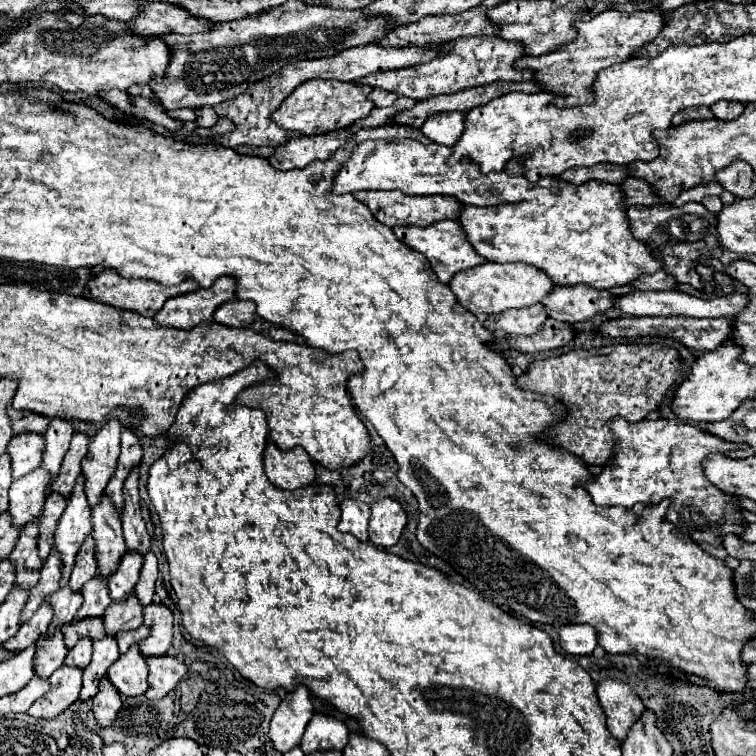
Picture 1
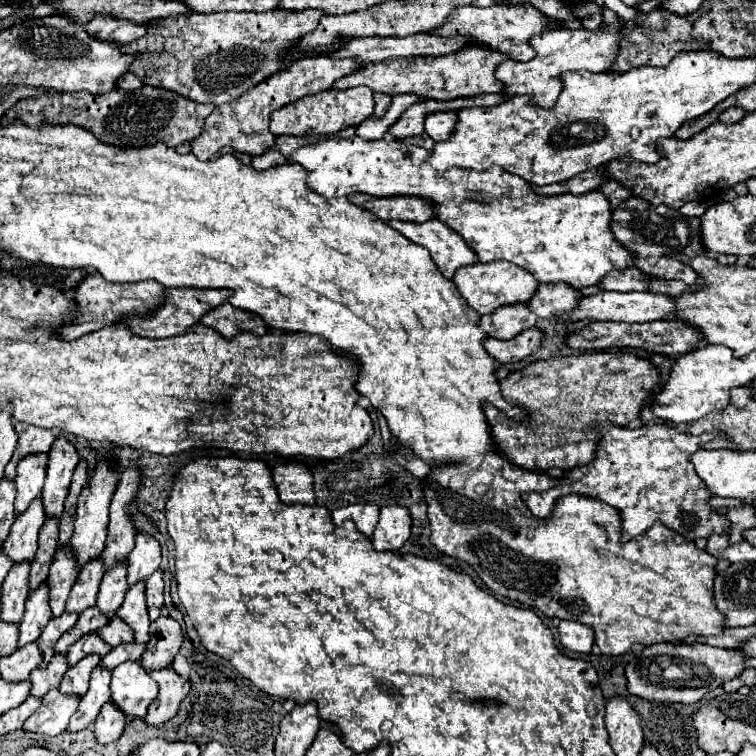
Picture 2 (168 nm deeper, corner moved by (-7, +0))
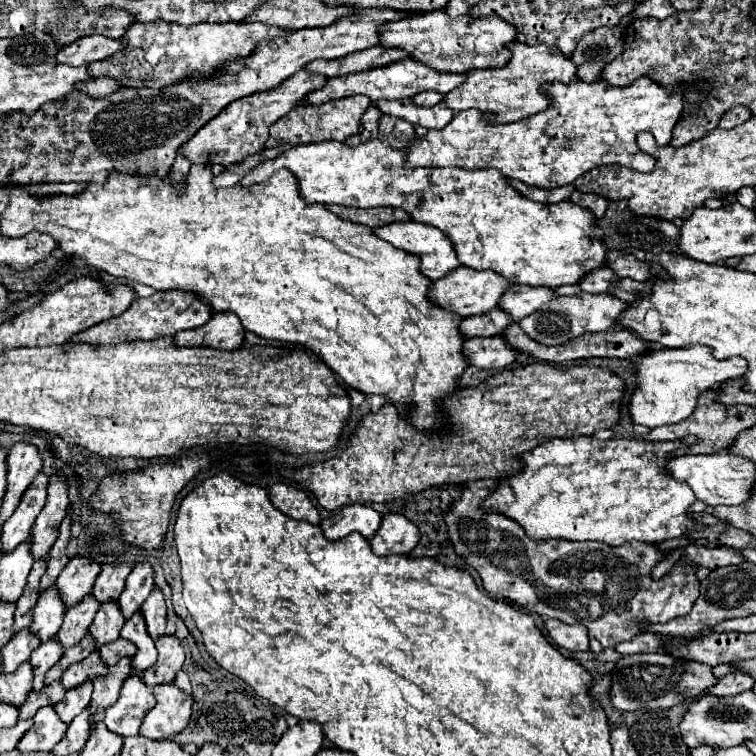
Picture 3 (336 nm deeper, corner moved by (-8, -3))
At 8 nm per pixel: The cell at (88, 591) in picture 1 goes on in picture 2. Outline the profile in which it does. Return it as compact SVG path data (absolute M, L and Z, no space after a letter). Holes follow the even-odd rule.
M95 606L89 608L89 610L85 610L85 612L81 612L77 624L69 632L65 632L63 638L55 644L55 652L65 654L69 650L69 646L75 644L81 636L91 634L91 632L97 632L105 624L107 624L107 620L103 620L103 614L99 614L99 608L95 608Z

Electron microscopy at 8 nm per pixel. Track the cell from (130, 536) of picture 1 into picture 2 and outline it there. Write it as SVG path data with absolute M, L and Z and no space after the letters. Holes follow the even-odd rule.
M139 534L127 562L127 584L133 586L149 578L159 568L159 564L161 564L161 548L157 540L147 534Z

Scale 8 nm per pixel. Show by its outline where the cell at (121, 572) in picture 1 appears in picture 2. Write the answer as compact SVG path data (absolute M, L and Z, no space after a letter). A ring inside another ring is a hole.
M135 584L135 588L127 590L123 608L119 608L119 618L133 628L137 644L149 642L149 616L147 616L147 606L145 606L145 584Z

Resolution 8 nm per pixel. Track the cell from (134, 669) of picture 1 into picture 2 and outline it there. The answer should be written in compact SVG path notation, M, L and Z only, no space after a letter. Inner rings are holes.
M139 662L119 664L111 676L111 702L127 718L143 718L159 690L155 680L151 680Z

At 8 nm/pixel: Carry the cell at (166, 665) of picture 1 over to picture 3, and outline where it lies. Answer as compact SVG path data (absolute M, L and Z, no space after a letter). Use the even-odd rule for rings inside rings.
M162 683L152 689L156 697L154 709L144 717L140 735L148 739L170 739L180 733L192 715L192 697L180 691L174 683Z

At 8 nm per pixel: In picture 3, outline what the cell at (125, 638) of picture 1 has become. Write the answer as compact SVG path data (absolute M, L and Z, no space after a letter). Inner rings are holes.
M132 657L128 659L120 659L120 663L116 663L116 667L108 667L108 673L100 679L94 679L94 691L92 691L92 727L94 723L98 723L104 717L104 709L112 703L116 703L120 687L124 683L124 679L130 675L132 669Z

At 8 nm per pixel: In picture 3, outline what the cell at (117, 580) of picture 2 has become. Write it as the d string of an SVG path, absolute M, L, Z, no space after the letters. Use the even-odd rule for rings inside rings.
M114 599L100 605L92 621L92 627L88 631L96 639L96 645L102 645L102 643L110 643L118 639L122 625L124 625L124 615L120 615L118 599Z

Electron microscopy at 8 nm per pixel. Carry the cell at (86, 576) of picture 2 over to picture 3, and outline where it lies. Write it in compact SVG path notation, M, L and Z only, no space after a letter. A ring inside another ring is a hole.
M88 593L76 607L66 609L64 623L56 635L64 649L76 645L88 633L88 627L92 625L98 607L100 603L96 603L96 599L92 599L92 593Z

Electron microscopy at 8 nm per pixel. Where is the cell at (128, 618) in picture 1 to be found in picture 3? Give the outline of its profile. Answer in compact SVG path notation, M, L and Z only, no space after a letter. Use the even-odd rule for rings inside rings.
M118 637L116 641L106 643L104 647L98 647L98 651L100 651L100 657L106 661L106 665L116 665L118 659L122 659L126 655L132 657L136 653L136 645L128 643L128 639L124 639L124 637Z

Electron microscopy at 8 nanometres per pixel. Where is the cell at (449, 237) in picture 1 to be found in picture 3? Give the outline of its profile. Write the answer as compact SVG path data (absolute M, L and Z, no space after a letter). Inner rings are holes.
M388 223L374 229L374 233L398 249L418 255L422 259L420 271L432 281L448 275L460 265L452 241L448 241L442 231L436 231L436 227L428 227L426 223Z

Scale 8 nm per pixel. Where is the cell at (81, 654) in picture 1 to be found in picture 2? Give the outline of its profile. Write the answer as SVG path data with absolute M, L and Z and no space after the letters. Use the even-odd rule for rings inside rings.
M85 656L75 668L67 670L67 676L63 678L63 684L59 686L59 692L63 694L73 694L73 696L85 696L89 690L89 676L91 670L99 664L99 656Z

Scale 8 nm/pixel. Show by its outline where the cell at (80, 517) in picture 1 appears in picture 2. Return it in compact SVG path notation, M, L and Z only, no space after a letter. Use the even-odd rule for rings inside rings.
M63 546L55 554L55 560L49 566L49 576L47 576L51 618L59 618L65 612L65 600L73 588L77 572L79 570L75 570L75 562L71 560L71 548Z

